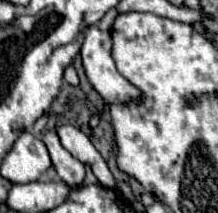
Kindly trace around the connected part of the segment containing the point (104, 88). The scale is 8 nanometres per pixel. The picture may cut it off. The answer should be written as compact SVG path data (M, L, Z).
M88 26L84 30L80 54L88 82L104 98L106 104L138 102L142 98L142 92L116 70L110 50L112 50L110 32L98 30L98 26Z

